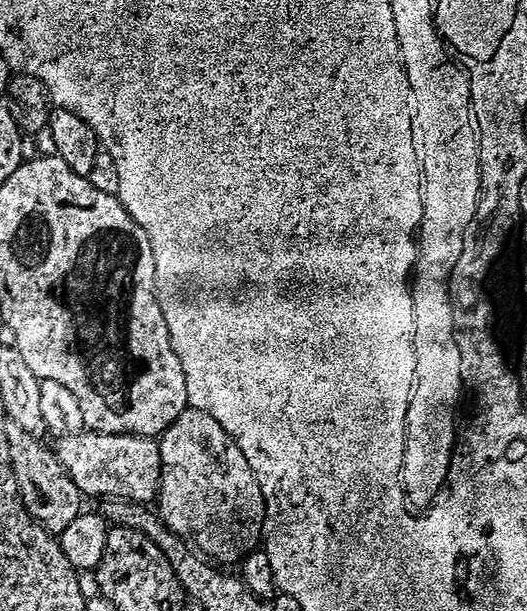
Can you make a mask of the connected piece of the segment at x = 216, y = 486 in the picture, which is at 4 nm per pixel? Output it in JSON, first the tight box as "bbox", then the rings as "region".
{"bbox":[155,406,265,565],"region":[[[186,406],[185,411],[179,413],[179,417],[175,417],[175,421],[171,421],[169,428],[161,432],[159,442],[161,444],[161,489],[157,492],[155,500],[155,510],[159,518],[165,522],[167,529],[171,529],[176,535],[187,537],[188,542],[210,560],[221,565],[229,565],[225,563],[233,562],[236,564],[238,560],[262,542],[265,529],[265,495],[259,493],[259,481],[255,481],[255,477],[251,473],[251,465],[247,465],[247,461],[243,457],[243,449],[239,449],[239,445],[235,445],[235,441],[227,433],[227,429],[223,429],[223,425],[219,425],[219,421],[215,421],[215,417],[211,417],[211,413],[203,413],[191,406]]]}

